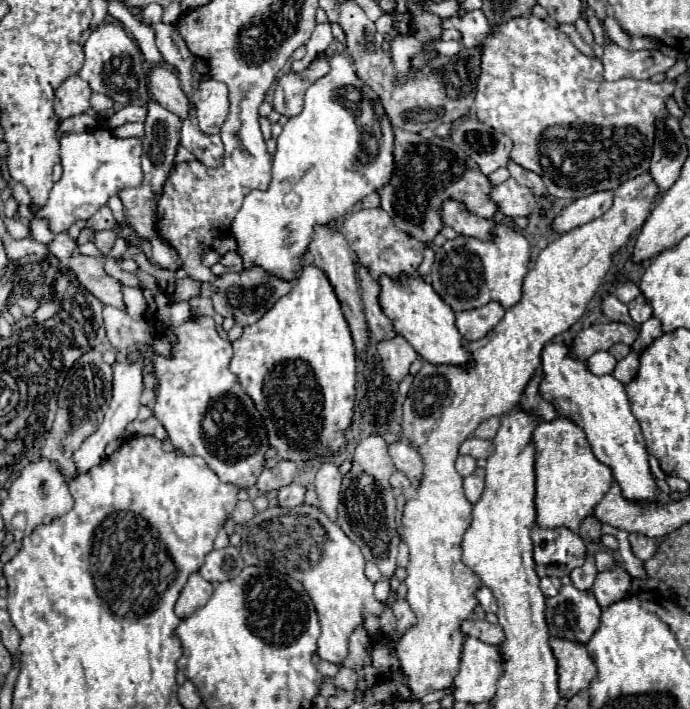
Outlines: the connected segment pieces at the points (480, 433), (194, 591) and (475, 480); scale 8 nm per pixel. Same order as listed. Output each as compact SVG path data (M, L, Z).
M490 417L488 421L484 421L484 423L474 431L474 435L480 437L480 439L494 439L498 427L500 427L500 417Z
M192 573L180 593L180 599L176 601L176 615L180 619L190 617L196 609L200 609L210 599L212 591L214 591L212 583L202 579L198 573Z
M476 469L472 475L464 479L464 493L470 503L476 503L484 491L484 469Z

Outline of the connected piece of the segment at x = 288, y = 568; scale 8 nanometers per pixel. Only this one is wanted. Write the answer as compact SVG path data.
M300 505L292 509L270 507L262 513L256 513L246 525L242 525L240 535L242 535L240 555L246 565L264 567L264 561L266 561L268 567L274 567L276 571L282 571L304 585L320 617L322 635L318 639L318 655L330 663L342 663L342 659L348 655L348 637L362 623L364 613L379 617L396 599L394 591L391 591L386 604L375 598L374 585L364 575L364 557L360 555L360 547L356 547L356 543L352 543L348 535L344 535L344 531L338 527L336 521L332 521L324 511L320 511L314 505Z

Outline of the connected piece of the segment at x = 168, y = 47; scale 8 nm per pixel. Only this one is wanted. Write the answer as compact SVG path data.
M152 23L150 29L156 31L156 45L158 45L164 61L178 69L180 85L182 85L184 93L192 99L192 89L194 89L194 77L192 77L194 55L188 51L186 43L180 39L180 35L178 35L174 25Z

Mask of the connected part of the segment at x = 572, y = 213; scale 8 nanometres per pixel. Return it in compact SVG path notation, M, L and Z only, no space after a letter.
M596 191L588 197L580 197L572 201L566 209L562 209L562 213L554 219L554 229L560 233L576 229L600 217L604 211L608 211L612 201L614 201L614 191Z

